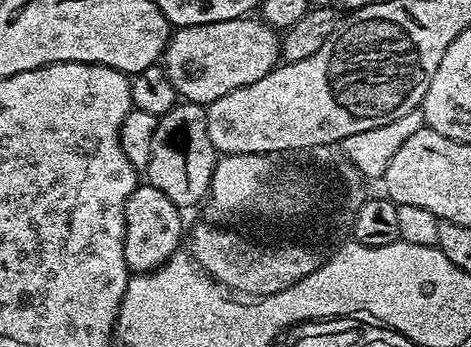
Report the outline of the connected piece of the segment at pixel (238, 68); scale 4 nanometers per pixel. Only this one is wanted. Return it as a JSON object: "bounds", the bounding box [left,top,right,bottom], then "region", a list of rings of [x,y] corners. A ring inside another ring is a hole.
{"bounds":[162,18,281,106],"region":[[[241,18],[176,28],[162,57],[164,75],[176,87],[177,97],[183,98],[189,104],[207,106],[222,98],[222,94],[230,94],[230,90],[238,90],[242,86],[250,86],[250,82],[258,82],[258,78],[266,78],[266,74],[281,63],[280,38],[281,33],[277,29],[271,28],[259,18]]]}

